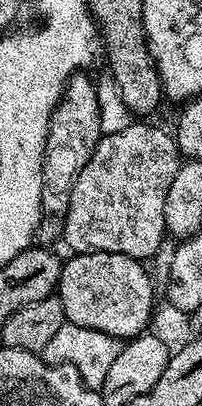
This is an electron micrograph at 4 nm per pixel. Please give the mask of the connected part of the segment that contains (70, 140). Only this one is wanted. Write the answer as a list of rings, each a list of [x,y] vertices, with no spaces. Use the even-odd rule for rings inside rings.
[[[83,71],[76,72],[75,76],[71,77],[67,81],[67,86],[63,88],[63,97],[60,99],[55,105],[55,110],[53,111],[53,115],[51,116],[51,122],[49,123],[49,131],[47,132],[47,142],[45,143],[45,151],[43,152],[43,174],[41,175],[41,207],[43,208],[43,217],[39,221],[39,231],[37,234],[38,240],[43,243],[51,243],[47,241],[59,241],[63,236],[63,219],[67,216],[67,212],[69,211],[69,199],[71,198],[71,188],[73,187],[73,183],[77,179],[77,175],[79,172],[85,167],[85,163],[89,163],[89,159],[93,155],[93,151],[97,147],[97,143],[99,142],[99,138],[101,134],[104,132],[105,126],[103,126],[103,121],[99,118],[99,93],[95,90],[95,85],[93,82],[87,78],[88,74]]]

